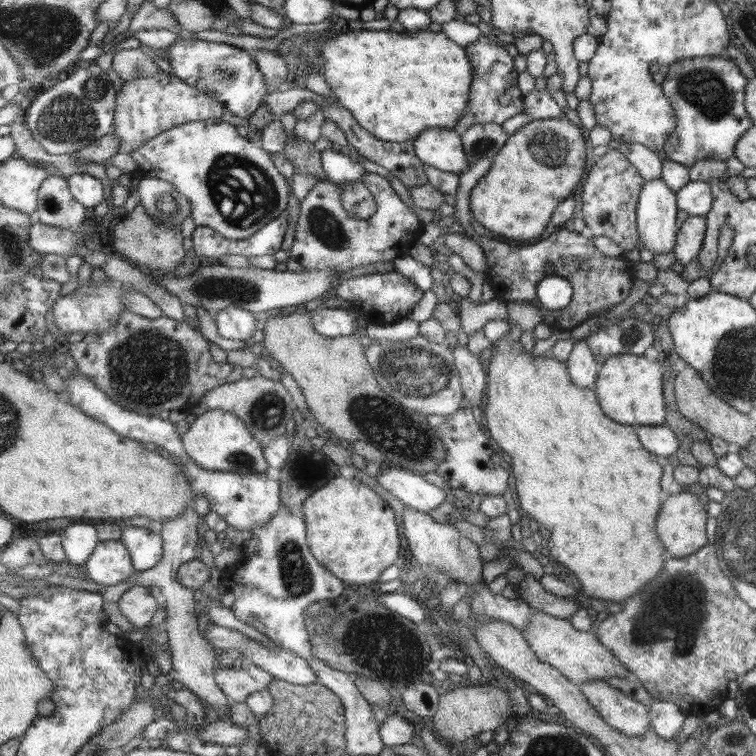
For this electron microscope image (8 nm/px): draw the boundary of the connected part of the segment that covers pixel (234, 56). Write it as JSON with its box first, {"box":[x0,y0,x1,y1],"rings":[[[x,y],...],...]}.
{"box":[165,30,268,119],"rings":[[[182,30],[179,36],[181,39],[178,38],[175,43],[165,48],[168,52],[167,62],[179,80],[218,100],[234,115],[247,119],[260,107],[268,86],[247,52],[226,43],[195,39],[185,30]]]}

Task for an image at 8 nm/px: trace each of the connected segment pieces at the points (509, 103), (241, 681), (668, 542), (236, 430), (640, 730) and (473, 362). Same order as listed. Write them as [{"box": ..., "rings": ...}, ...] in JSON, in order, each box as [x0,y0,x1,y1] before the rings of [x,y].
[{"box":[454,35,521,133],"rings":[[[479,35],[475,42],[467,44],[464,48],[467,61],[471,62],[473,78],[470,80],[469,103],[458,122],[454,124],[454,131],[462,133],[475,124],[500,125],[513,114],[521,112],[521,94],[517,90],[517,72],[511,68],[511,56],[484,35]]]},{"box":[214,665,275,703],"rings":[[[220,665],[214,668],[217,688],[221,689],[231,703],[244,702],[251,693],[265,690],[271,679],[275,678],[255,665],[247,669],[240,669],[236,665],[235,667]]]},{"box":[655,492,708,558],"rings":[[[680,492],[667,495],[662,504],[662,510],[658,512],[658,519],[655,520],[655,528],[667,548],[668,558],[681,558],[693,554],[698,548],[708,544],[706,518],[705,506],[692,493]]]},{"box":[181,410,266,473],"rings":[[[209,410],[201,413],[189,424],[181,436],[184,451],[201,468],[212,471],[243,473],[263,473],[266,462],[263,462],[262,445],[251,436],[249,429],[234,413],[223,410]]]},{"box":[580,679,648,737],"rings":[[[603,679],[584,682],[580,689],[611,728],[625,737],[641,737],[647,733],[648,709],[638,698],[611,688]]]},{"box":[449,343,486,409],"rings":[[[456,343],[449,351],[458,372],[464,404],[477,409],[481,404],[483,394],[485,394],[486,371],[484,364],[479,362],[478,358],[471,354],[465,345]]]}]

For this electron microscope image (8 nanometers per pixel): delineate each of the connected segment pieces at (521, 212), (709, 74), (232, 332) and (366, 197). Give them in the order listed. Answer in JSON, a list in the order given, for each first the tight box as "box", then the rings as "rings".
[{"box":[469,117,585,240],"rings":[[[557,117],[554,119],[530,119],[529,122],[523,124],[520,128],[516,129],[512,135],[507,137],[505,144],[499,149],[499,152],[495,156],[492,156],[492,163],[490,169],[477,181],[474,187],[470,190],[469,197],[469,214],[478,222],[483,228],[491,230],[493,234],[501,234],[505,238],[511,238],[513,240],[529,240],[541,235],[547,222],[550,221],[550,216],[553,214],[555,207],[564,199],[572,194],[571,190],[577,186],[577,182],[581,180],[581,174],[583,174],[583,168],[585,168],[585,140],[581,138],[581,130],[577,126],[573,126],[573,123],[569,120]]]},{"box":[661,57,752,167],"rings":[[[701,57],[675,61],[669,65],[661,82],[663,96],[667,96],[676,116],[676,128],[673,135],[662,148],[663,154],[670,161],[690,167],[697,160],[711,159],[722,161],[734,156],[734,148],[742,134],[752,126],[749,113],[745,109],[745,86],[748,79],[743,76],[738,65],[725,58]]]},{"box":[213,307,255,342],"rings":[[[227,307],[213,314],[217,326],[217,334],[229,341],[247,342],[253,336],[255,320],[246,309]]]},{"box":[336,182,377,220],"rings":[[[343,182],[336,184],[342,192],[342,204],[345,211],[359,220],[367,220],[377,210],[377,202],[372,194],[359,182]]]}]

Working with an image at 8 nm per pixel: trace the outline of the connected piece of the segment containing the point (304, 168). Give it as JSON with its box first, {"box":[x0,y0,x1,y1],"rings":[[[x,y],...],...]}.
{"box":[282,137,326,181],"rings":[[[297,137],[296,143],[285,143],[282,154],[292,164],[294,173],[315,175],[317,181],[326,180],[320,163],[320,152],[308,141]]]}

